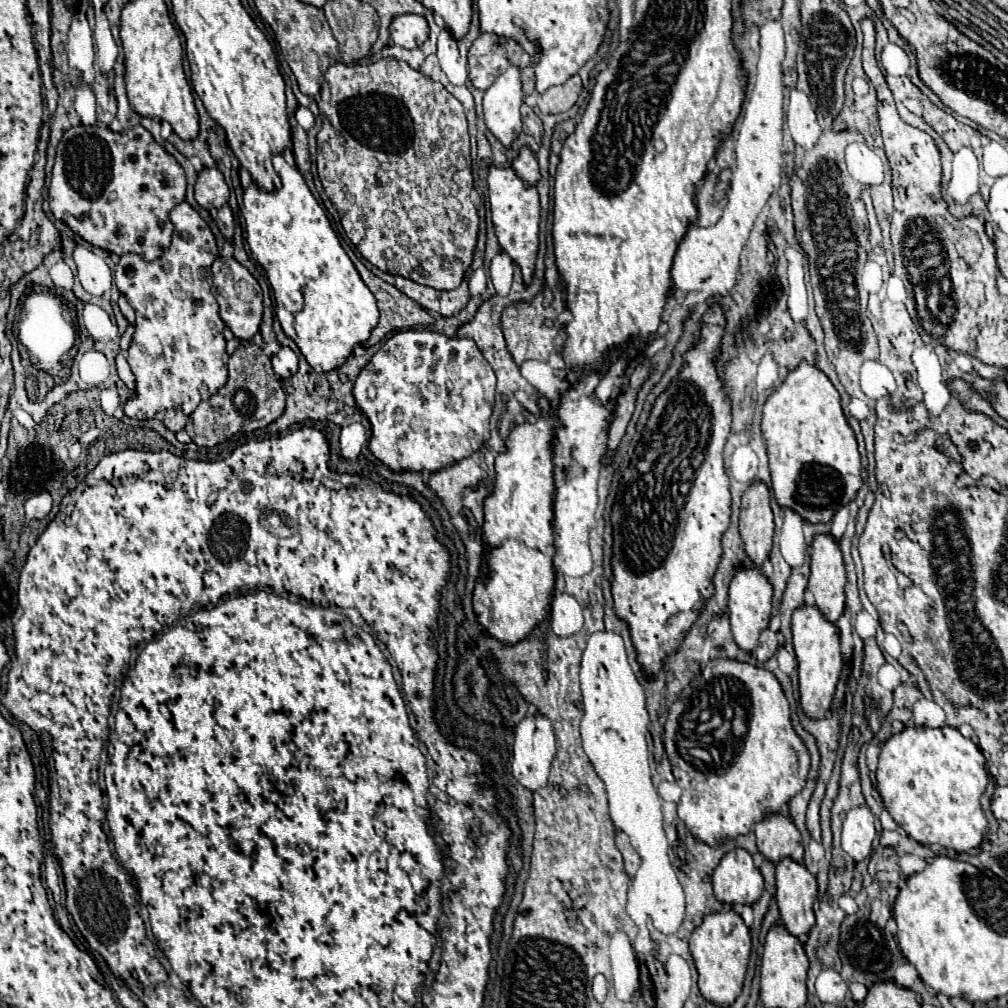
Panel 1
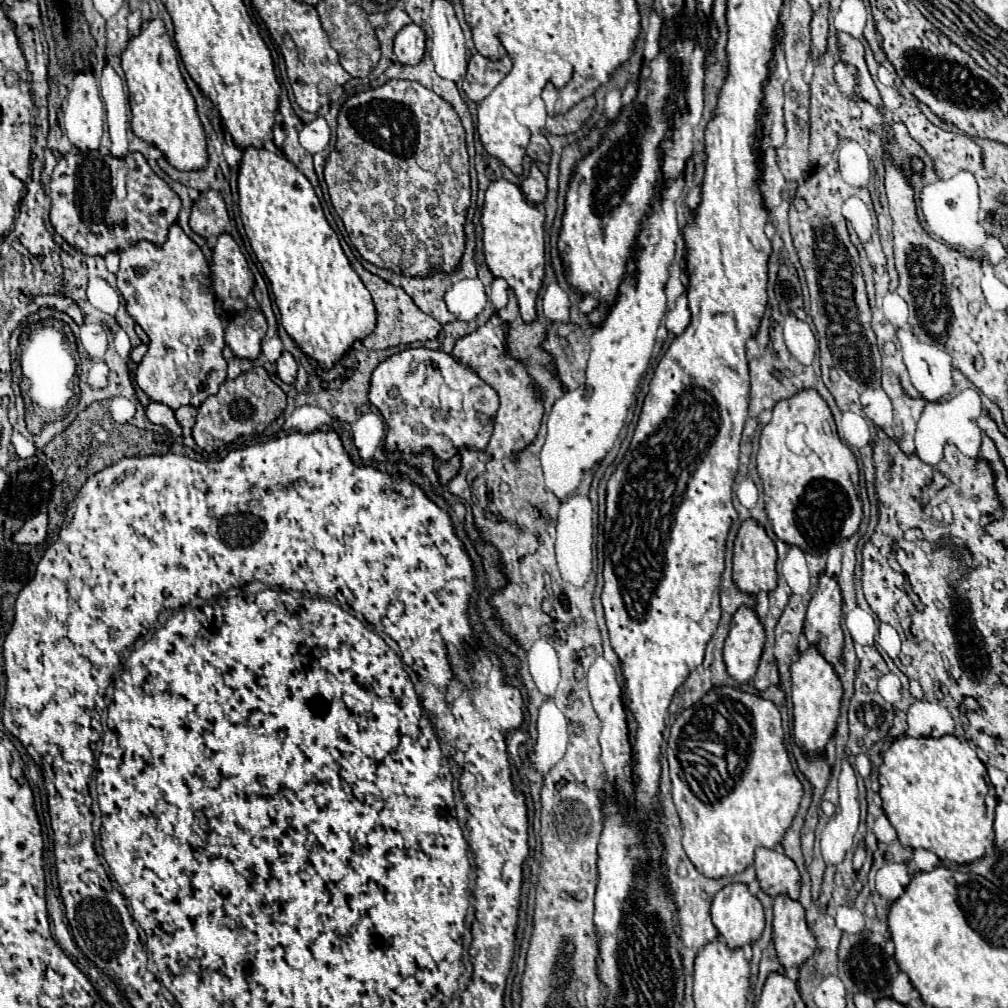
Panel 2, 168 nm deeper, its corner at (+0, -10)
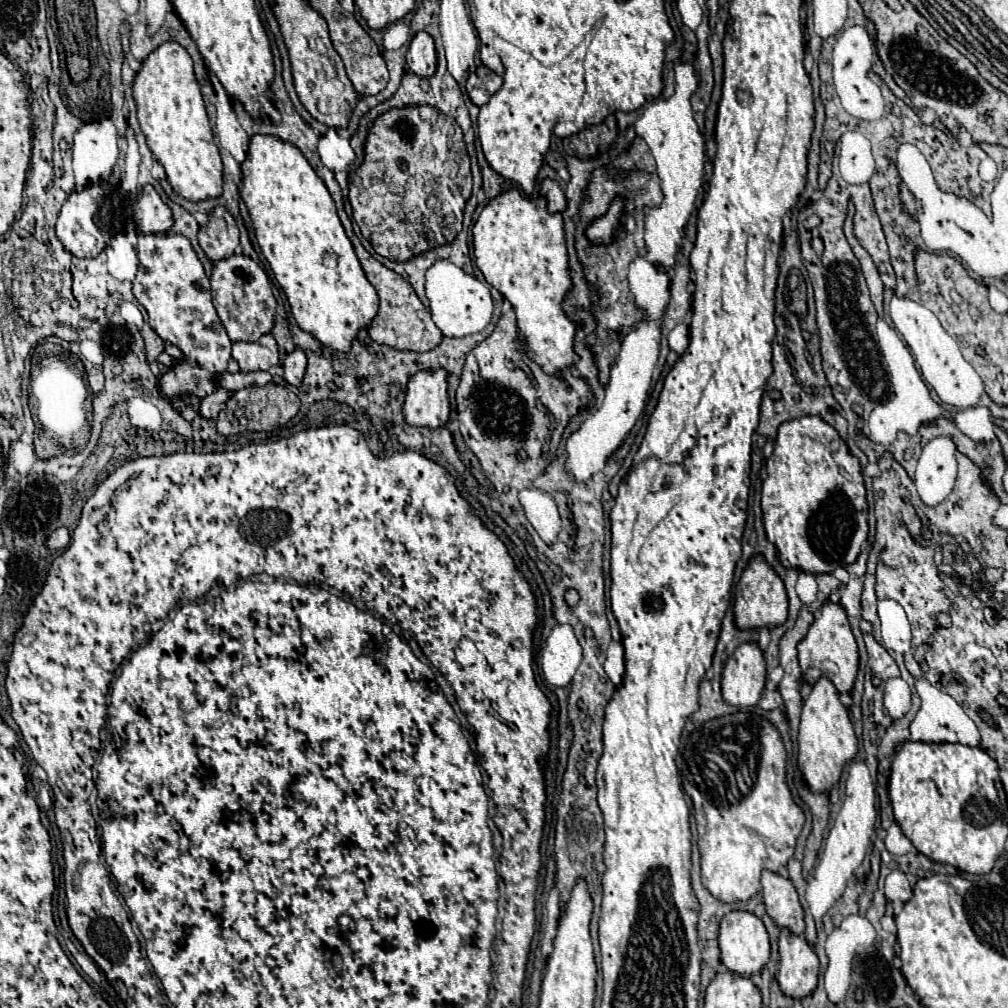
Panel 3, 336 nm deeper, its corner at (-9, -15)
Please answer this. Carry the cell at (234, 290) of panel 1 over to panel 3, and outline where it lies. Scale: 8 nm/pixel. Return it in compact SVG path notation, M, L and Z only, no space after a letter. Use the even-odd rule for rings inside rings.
M271 333L261 335L259 341L235 341L233 343L233 359L239 363L241 371L269 371L279 365L279 351L275 337Z

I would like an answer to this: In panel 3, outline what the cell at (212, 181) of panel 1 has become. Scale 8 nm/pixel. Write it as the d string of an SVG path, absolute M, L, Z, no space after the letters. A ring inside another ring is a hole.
M217 205L209 213L207 225L199 227L199 245L213 261L233 255L239 245L239 229L227 207Z

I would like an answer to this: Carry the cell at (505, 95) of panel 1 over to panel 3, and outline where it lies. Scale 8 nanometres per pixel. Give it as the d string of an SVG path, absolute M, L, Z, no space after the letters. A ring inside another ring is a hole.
M495 37L493 47L505 65L503 87L481 107L477 133L491 169L511 181L517 181L529 195L549 149L553 125L561 119L573 119L581 103L581 95L585 93L583 57L587 43L581 43L581 47L557 65L543 65L527 51L501 37Z

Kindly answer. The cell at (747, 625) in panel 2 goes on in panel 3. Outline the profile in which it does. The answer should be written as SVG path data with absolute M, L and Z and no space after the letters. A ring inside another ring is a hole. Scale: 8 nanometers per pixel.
M741 643L727 659L721 679L723 699L735 707L757 705L765 687L765 657L757 643Z

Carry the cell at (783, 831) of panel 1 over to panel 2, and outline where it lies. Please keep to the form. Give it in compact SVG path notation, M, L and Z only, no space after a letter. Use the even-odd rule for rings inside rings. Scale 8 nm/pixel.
M756 848L756 878L760 888L770 896L788 896L798 900L800 894L800 874L796 864L786 856L768 848Z

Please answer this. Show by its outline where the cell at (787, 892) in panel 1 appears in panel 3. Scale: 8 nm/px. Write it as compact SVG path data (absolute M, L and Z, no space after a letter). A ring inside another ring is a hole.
M781 927L779 935L779 955L781 965L777 971L777 981L783 993L803 999L817 987L819 979L819 959L813 947L803 935L791 933L787 927Z

